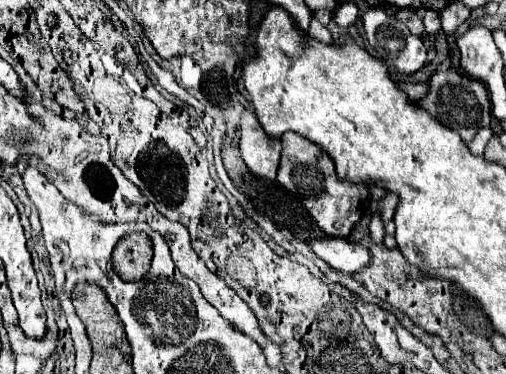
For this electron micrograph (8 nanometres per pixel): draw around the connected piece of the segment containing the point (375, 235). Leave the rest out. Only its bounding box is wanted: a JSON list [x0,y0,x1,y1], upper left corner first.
[368,215,386,243]

